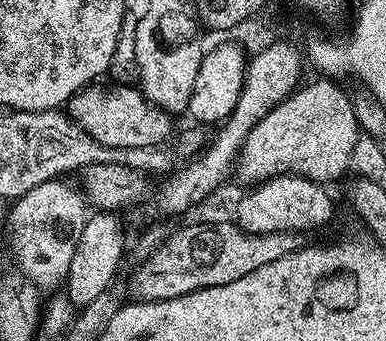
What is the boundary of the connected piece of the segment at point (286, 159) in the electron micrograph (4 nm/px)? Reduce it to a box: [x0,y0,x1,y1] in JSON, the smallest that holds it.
[236,78,360,186]

